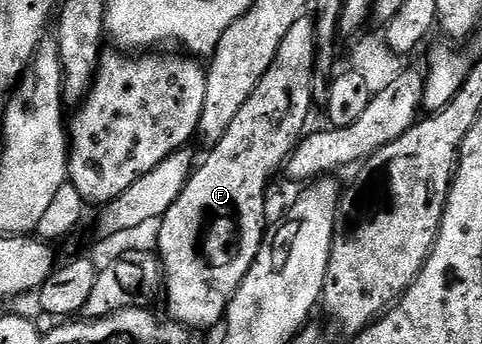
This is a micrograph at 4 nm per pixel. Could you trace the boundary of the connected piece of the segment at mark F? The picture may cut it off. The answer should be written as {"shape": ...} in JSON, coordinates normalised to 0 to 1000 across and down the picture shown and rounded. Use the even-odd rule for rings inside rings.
{"shape":[[[620,49],[595,90],[566,183],[550,218],[541,218],[541,241],[533,241],[508,311],[500,311],[483,358],[475,358],[475,381],[467,381],[467,392],[436,424],[438,448],[421,471],[411,471],[382,549],[328,645],[326,744],[338,773],[342,875],[346,863],[357,887],[353,919],[365,936],[386,936],[386,922],[415,922],[438,945],[452,933],[456,942],[469,924],[475,881],[500,834],[517,776],[525,776],[525,753],[533,753],[537,721],[550,706],[550,669],[556,663],[554,535],[568,520],[577,491],[581,500],[593,483],[604,442],[639,372],[637,337],[649,320],[645,244],[654,206],[656,96],[654,61],[641,49]]]}

